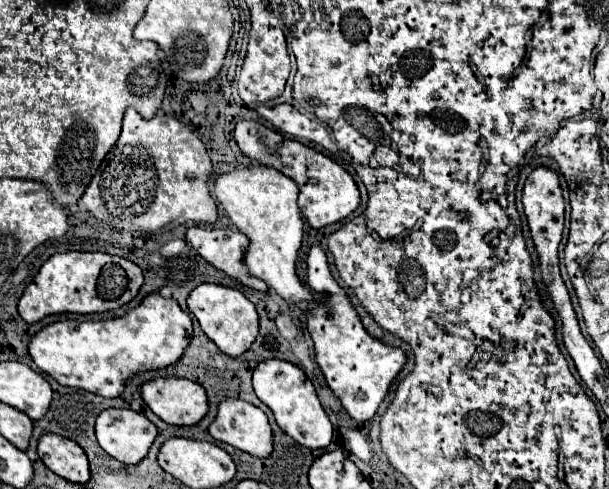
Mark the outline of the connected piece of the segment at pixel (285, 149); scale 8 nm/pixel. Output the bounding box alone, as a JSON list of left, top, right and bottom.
[234,122,360,228]

